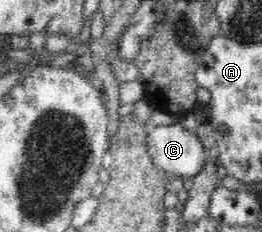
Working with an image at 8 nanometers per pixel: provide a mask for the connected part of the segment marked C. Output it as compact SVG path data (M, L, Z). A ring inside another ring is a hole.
M179 122L150 127L146 150L154 165L162 169L165 176L197 176L209 159L196 133Z

